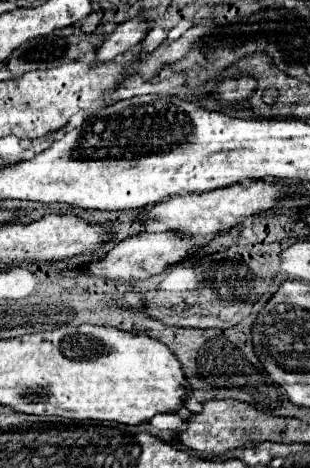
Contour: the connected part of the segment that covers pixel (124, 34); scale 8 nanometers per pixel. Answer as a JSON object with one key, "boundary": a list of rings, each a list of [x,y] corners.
{"boundary":[[[138,16],[116,26],[116,30],[102,42],[100,50],[96,50],[96,64],[106,64],[108,60],[114,60],[116,56],[128,52],[130,48],[138,46],[142,42],[142,38],[146,36],[146,28],[150,26],[150,22],[140,20]]]}

